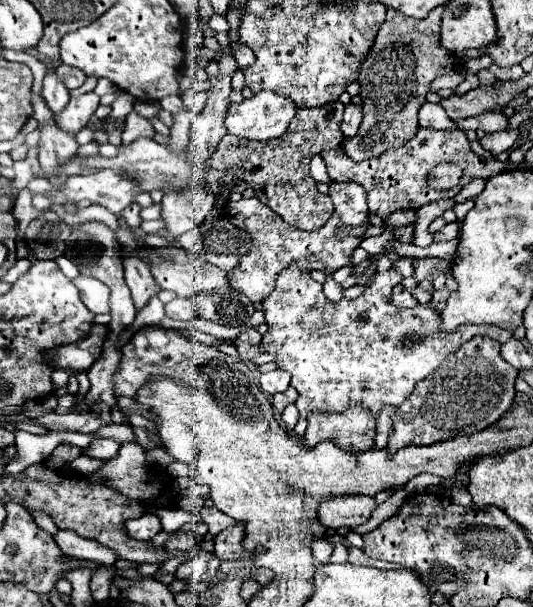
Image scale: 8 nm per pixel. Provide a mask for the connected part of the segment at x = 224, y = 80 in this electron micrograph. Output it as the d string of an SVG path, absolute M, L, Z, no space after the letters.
M229 46L229 50L225 52L225 56L219 58L219 76L209 78L211 90L207 92L207 106L203 108L203 112L201 112L201 114L195 118L195 122L193 122L193 140L191 140L191 142L195 142L195 146L205 144L205 146L213 146L213 148L215 148L215 144L227 134L225 114L227 114L227 108L229 108L231 78L233 78L233 74L235 74L237 68L239 68L239 66L237 66L237 60L233 58L233 50L231 50L231 46Z

